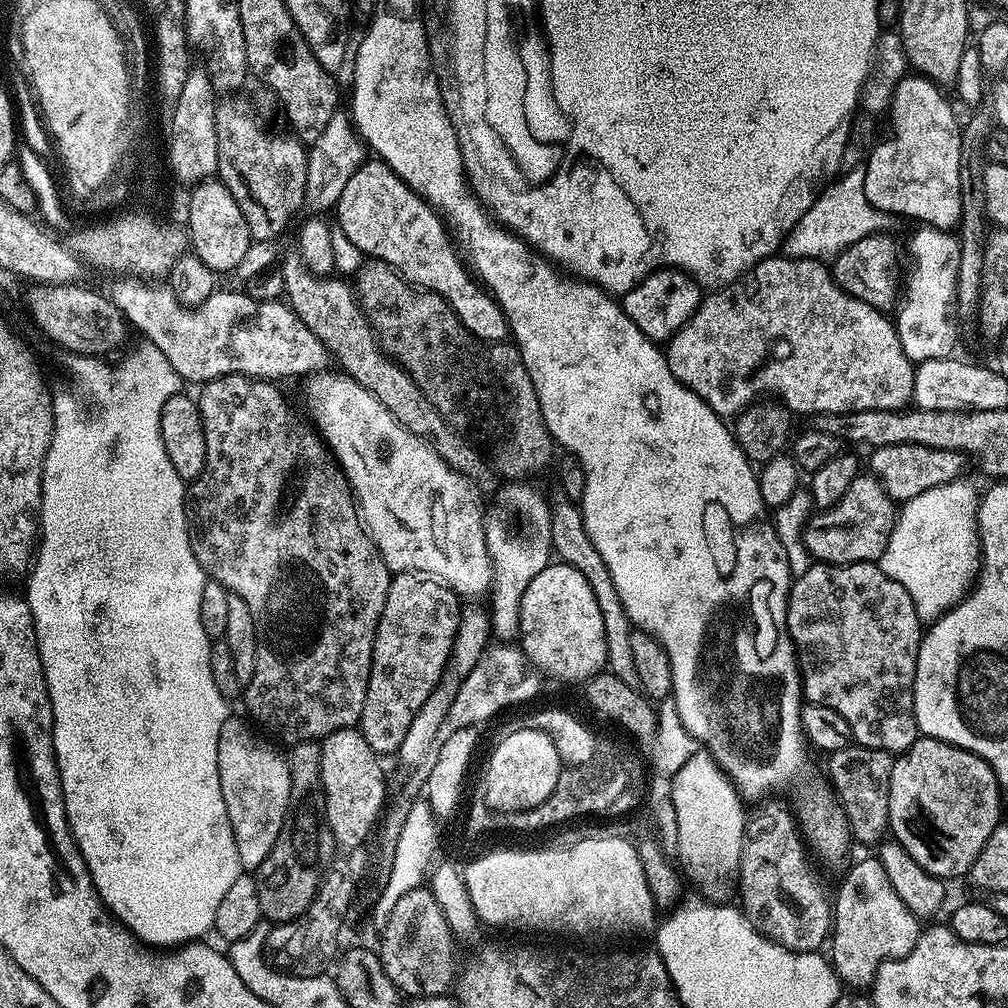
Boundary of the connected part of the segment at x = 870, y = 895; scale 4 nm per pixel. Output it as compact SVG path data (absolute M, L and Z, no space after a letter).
M879 858L860 860L845 874L836 896L834 892L834 916L839 926L830 933L830 960L836 975L848 986L871 985L881 962L910 954L922 931L921 921L898 898L890 884L890 874L886 874Z

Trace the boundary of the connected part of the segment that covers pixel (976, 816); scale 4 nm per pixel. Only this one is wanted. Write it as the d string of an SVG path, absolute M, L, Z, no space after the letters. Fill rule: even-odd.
M921 735L893 759L888 827L896 843L901 844L910 858L930 874L941 878L967 877L974 866L974 858L978 858L978 854L982 854L982 846L986 846L986 838L990 838L1002 822L1000 799L1000 784L994 770L982 757L956 744L947 744L945 740Z

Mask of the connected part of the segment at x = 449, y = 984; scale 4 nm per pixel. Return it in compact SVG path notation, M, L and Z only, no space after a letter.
M421 886L402 894L394 910L390 910L378 940L382 970L386 970L392 985L405 997L443 996L453 987L458 976L454 937L442 914L442 906L434 902L431 887Z

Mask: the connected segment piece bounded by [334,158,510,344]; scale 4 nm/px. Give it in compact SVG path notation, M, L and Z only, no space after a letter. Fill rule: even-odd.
M379 158L361 164L354 178L346 182L346 190L342 190L342 198L338 198L334 215L345 238L358 251L365 252L365 257L395 268L409 284L415 284L426 292L437 292L447 304L452 305L472 336L495 344L509 339L508 319L496 297L477 283L471 271L468 273L464 269L465 261L460 261L443 222L436 217L439 216L437 209L412 191L389 164Z

